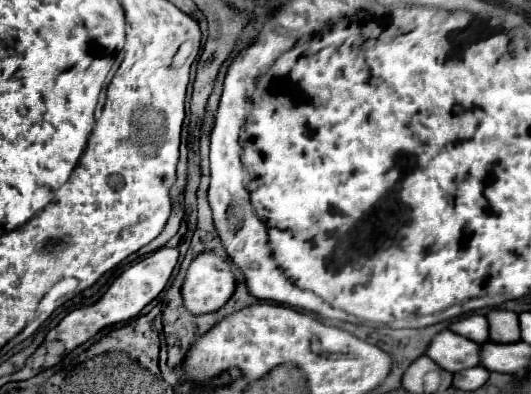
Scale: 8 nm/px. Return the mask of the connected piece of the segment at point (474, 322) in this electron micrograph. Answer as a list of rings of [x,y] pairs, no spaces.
[[[471,314],[467,318],[453,322],[451,330],[473,340],[473,342],[477,342],[477,344],[483,344],[489,340],[489,322],[483,314]]]

